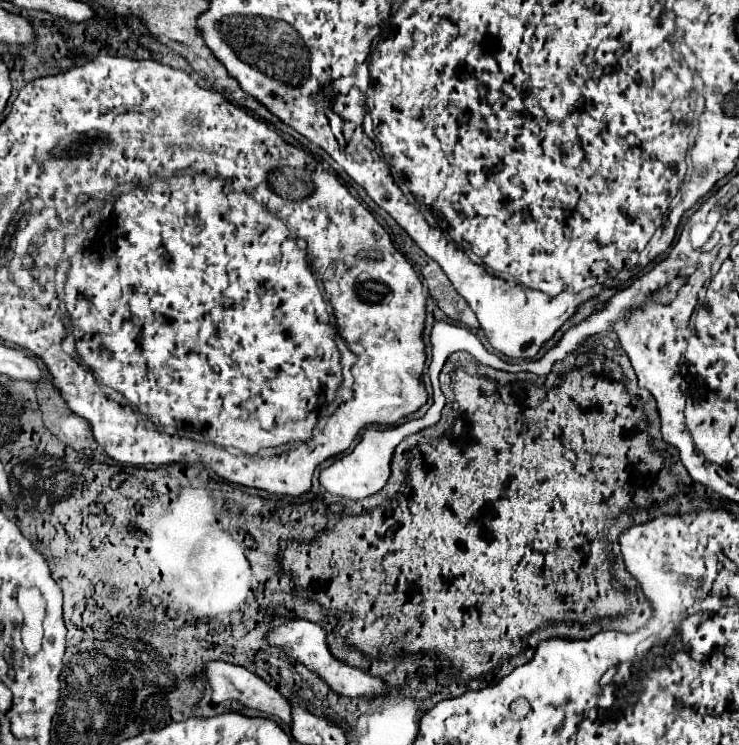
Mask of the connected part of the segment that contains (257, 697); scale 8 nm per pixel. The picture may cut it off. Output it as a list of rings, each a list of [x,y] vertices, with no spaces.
[[[213,661],[213,665],[205,667],[205,673],[207,673],[207,679],[213,687],[213,701],[215,703],[235,699],[235,701],[239,701],[239,703],[243,703],[251,709],[257,709],[257,711],[263,711],[263,713],[269,713],[269,715],[277,715],[285,723],[293,723],[293,717],[291,717],[293,711],[291,711],[291,703],[287,701],[287,697],[283,697],[277,689],[267,685],[257,673],[253,673],[245,667],[239,667],[239,665],[223,663],[223,661]]]

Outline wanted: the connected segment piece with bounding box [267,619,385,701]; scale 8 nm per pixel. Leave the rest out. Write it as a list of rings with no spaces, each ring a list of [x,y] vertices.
[[[295,619],[295,621],[289,621],[277,629],[273,629],[269,635],[267,635],[267,641],[271,645],[277,645],[277,647],[283,647],[287,651],[287,655],[299,659],[301,663],[305,663],[311,671],[315,671],[319,677],[323,677],[329,687],[337,693],[337,695],[343,695],[343,697],[363,697],[363,699],[373,699],[377,695],[383,695],[385,693],[385,685],[381,679],[377,677],[371,677],[369,673],[361,671],[361,669],[355,669],[355,667],[349,667],[341,661],[337,661],[329,649],[327,649],[327,643],[325,643],[325,629],[317,623],[311,623],[311,621],[305,621],[305,619]]]

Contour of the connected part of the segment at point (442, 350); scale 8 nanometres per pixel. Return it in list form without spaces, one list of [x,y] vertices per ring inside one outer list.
[[[433,321],[433,329],[431,329],[431,347],[433,347],[433,355],[431,355],[431,365],[429,365],[429,377],[433,383],[433,391],[441,389],[439,387],[439,373],[443,363],[447,361],[447,357],[455,351],[467,351],[471,353],[479,363],[489,365],[493,369],[501,369],[501,371],[509,371],[509,373],[519,373],[519,371],[531,371],[535,375],[547,375],[551,371],[551,367],[539,367],[539,359],[531,359],[531,361],[521,361],[521,363],[511,363],[511,361],[503,361],[501,357],[489,353],[481,341],[477,339],[477,335],[473,335],[467,327],[463,325],[451,325],[447,321]]]

